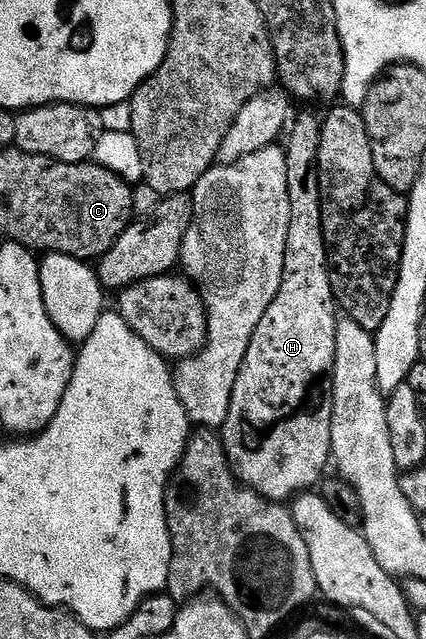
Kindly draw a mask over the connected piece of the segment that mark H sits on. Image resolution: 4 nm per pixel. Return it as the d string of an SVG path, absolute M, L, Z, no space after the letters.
M301 114L292 119L287 130L289 143L284 143L285 159L287 160L287 192L291 212L289 213L289 227L287 228L287 248L285 249L285 263L283 264L283 280L279 284L279 292L275 300L271 300L271 308L263 312L263 320L259 320L259 328L255 328L255 336L251 336L251 344L247 344L247 356L243 356L243 364L239 368L239 376L235 376L235 388L231 392L231 408L227 412L227 420L223 427L223 441L225 454L229 457L229 467L237 481L251 488L259 496L269 502L288 503L297 497L312 491L326 477L331 466L331 412L333 411L333 369L335 368L335 332L339 321L339 307L333 296L333 285L329 275L329 251L325 249L325 233L321 223L321 185L319 184L319 140L321 139L320 117L313 114Z

